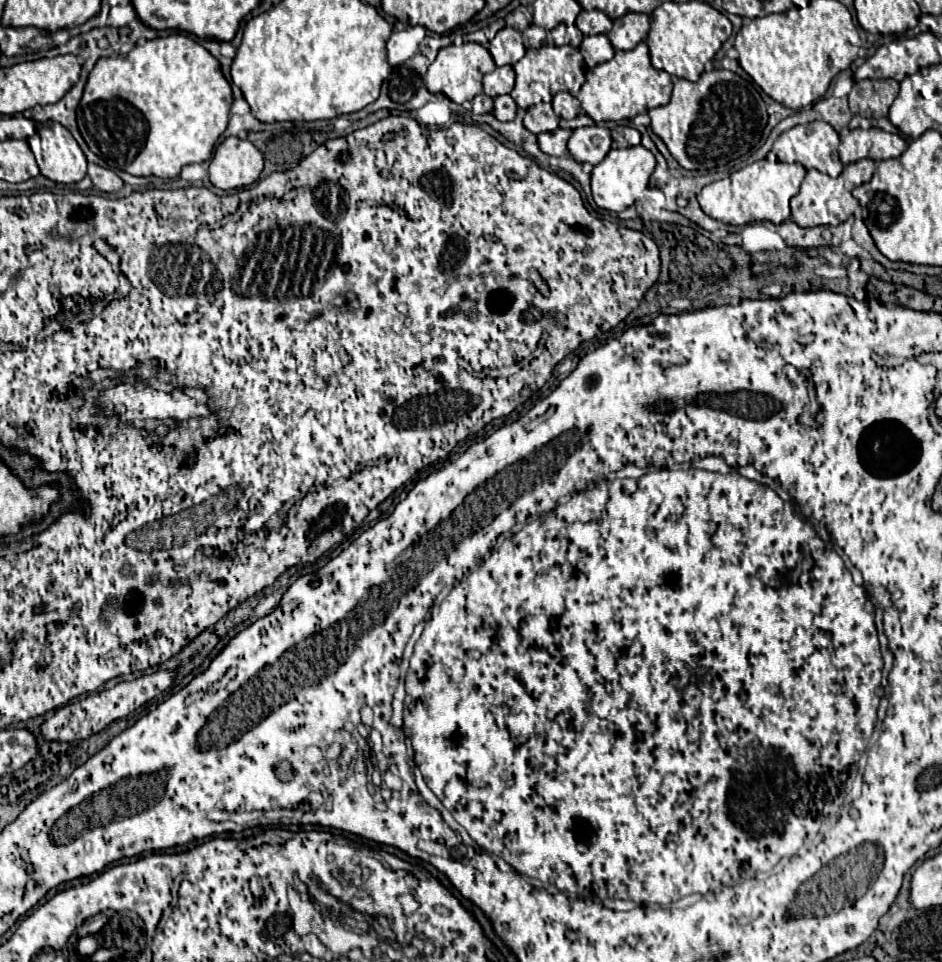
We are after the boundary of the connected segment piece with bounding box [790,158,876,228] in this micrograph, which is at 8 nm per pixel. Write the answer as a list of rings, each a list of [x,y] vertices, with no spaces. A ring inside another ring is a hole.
[[[870,158],[858,160],[854,164],[848,164],[838,178],[830,178],[828,174],[822,174],[818,170],[808,170],[806,178],[800,184],[800,192],[790,200],[792,220],[798,226],[804,226],[804,228],[812,228],[812,226],[838,226],[838,224],[842,224],[858,208],[858,200],[852,196],[852,190],[856,186],[868,182],[872,178],[874,170],[876,170],[876,164]]]

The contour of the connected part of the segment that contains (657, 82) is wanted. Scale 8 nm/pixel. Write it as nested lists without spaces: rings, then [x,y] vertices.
[[[640,42],[634,50],[618,50],[612,60],[598,64],[586,74],[586,82],[576,94],[584,112],[596,120],[630,120],[636,114],[648,112],[650,108],[668,104],[672,94],[672,76],[664,70],[656,70],[650,64],[650,54],[646,42]]]

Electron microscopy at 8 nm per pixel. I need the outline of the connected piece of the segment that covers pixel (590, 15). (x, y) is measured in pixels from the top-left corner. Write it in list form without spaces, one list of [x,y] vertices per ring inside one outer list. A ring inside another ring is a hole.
[[[582,10],[576,18],[576,26],[582,34],[606,34],[612,28],[612,20],[600,10]]]

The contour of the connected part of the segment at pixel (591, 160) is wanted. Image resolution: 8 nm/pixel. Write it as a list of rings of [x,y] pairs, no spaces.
[[[584,126],[576,128],[568,140],[568,154],[584,164],[598,164],[604,160],[604,156],[610,152],[610,130],[604,126]]]

